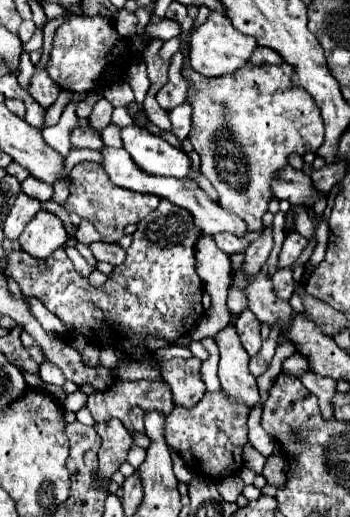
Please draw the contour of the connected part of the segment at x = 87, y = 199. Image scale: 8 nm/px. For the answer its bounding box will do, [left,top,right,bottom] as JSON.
[64,162,160,242]

